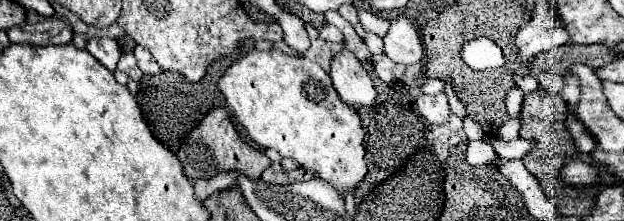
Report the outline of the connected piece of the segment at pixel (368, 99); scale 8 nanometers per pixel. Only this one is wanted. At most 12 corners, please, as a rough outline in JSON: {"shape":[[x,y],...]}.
{"shape":[[346,47],[334,55],[330,77],[352,109],[378,97],[370,75]]}

